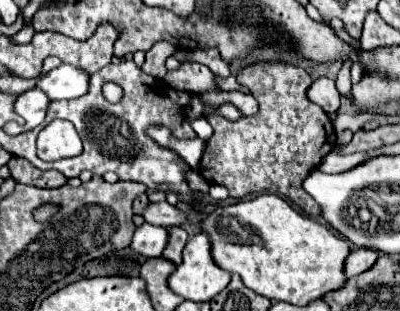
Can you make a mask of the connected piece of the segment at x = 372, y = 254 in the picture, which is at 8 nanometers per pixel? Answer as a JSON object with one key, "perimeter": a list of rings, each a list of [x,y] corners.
{"perimeter":[[[361,247],[361,249],[353,249],[345,261],[345,275],[349,277],[355,277],[367,269],[371,269],[375,265],[375,261],[379,259],[379,253],[375,249],[367,249],[367,247]]]}

